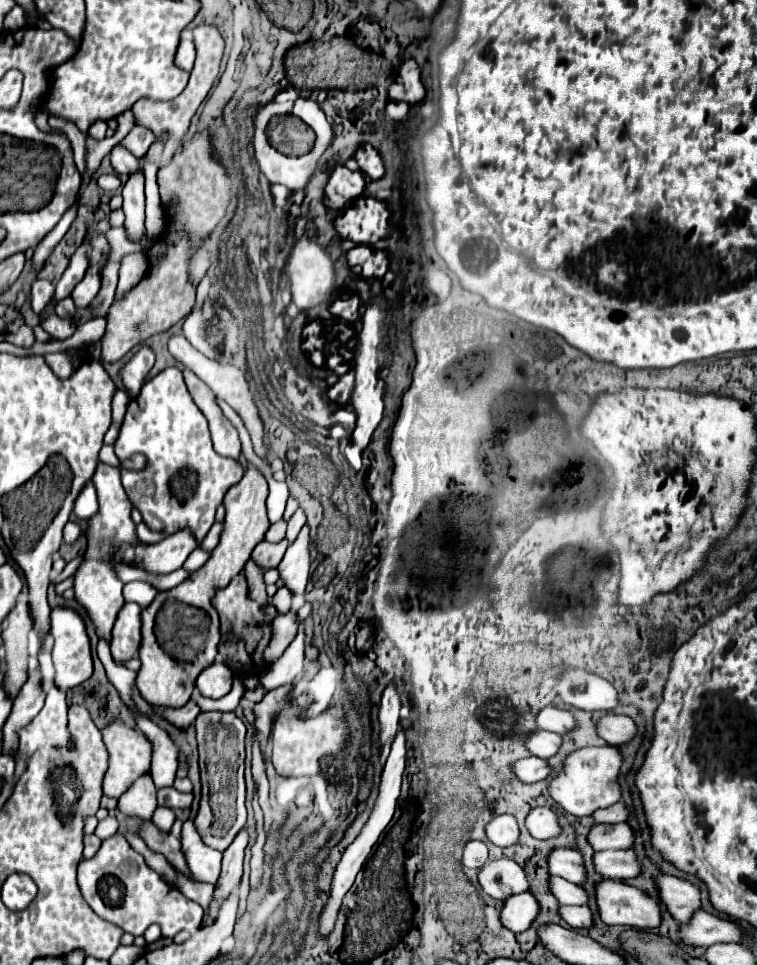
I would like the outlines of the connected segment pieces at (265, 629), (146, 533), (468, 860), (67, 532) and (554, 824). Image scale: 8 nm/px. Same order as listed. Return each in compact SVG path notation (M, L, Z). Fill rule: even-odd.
M243 573L235 575L227 587L215 589L211 603L221 619L219 653L223 655L223 661L241 665L245 677L261 675L269 665L263 653L273 639L273 619L279 615L273 603L267 603L267 607L255 607L255 603L251 603L251 597L247 595L247 581Z
M139 523L135 531L137 531L137 539L139 539L141 543L157 543L157 541L161 541L161 539L165 537L163 533L153 533L153 531L149 531L145 523Z
M467 841L465 851L463 851L463 865L479 869L479 867L483 867L485 861L487 861L487 843L483 843L483 841Z
M69 521L69 523L65 525L65 529L63 529L63 541L65 541L67 545L73 545L81 535L83 535L83 529L81 529L81 525L75 523L75 521Z
M535 807L527 815L527 829L535 839L551 839L561 835L561 825L557 815L549 807Z

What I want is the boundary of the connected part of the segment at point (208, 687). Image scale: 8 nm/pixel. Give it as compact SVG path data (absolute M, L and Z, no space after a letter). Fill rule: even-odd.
M215 661L211 667L201 671L201 675L199 675L195 685L199 687L203 697L221 699L223 695L227 695L231 691L233 679L235 679L235 673L225 663Z

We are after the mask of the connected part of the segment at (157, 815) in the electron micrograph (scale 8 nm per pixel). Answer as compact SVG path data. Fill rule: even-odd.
M157 807L155 813L153 813L153 819L155 827L159 827L161 831L171 831L171 825L175 823L175 813L173 809L167 809L167 807Z

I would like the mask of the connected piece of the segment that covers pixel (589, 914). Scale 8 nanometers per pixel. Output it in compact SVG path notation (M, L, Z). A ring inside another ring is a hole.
M561 907L559 915L577 929L591 929L595 925L595 913L589 907Z

